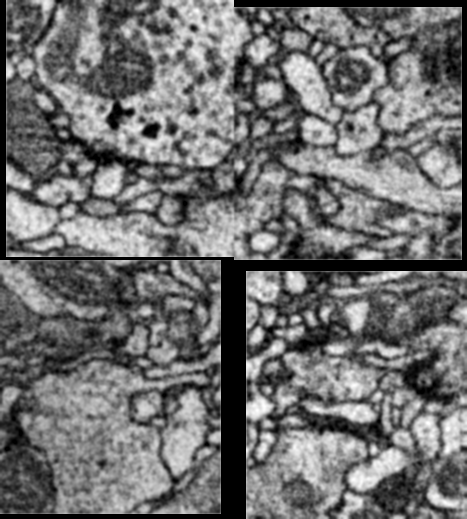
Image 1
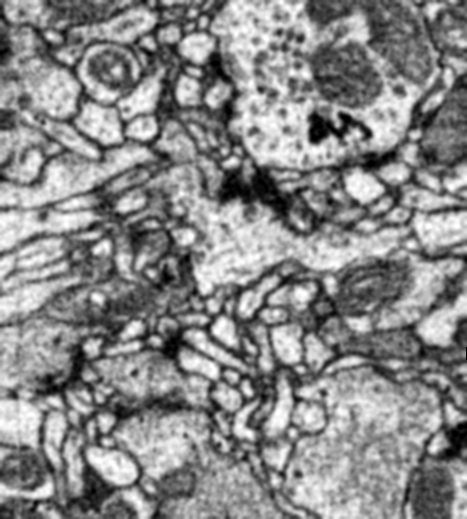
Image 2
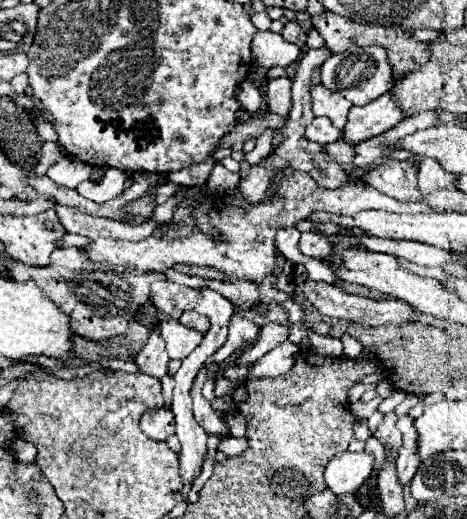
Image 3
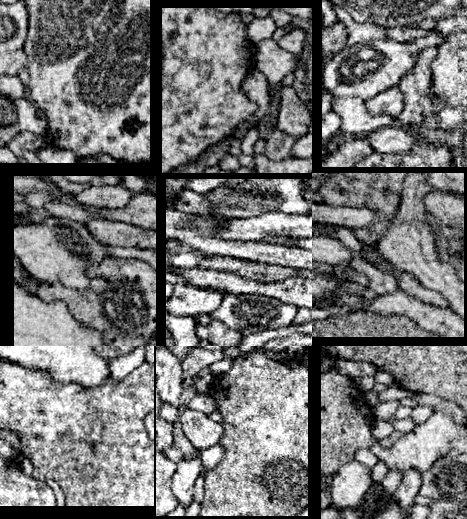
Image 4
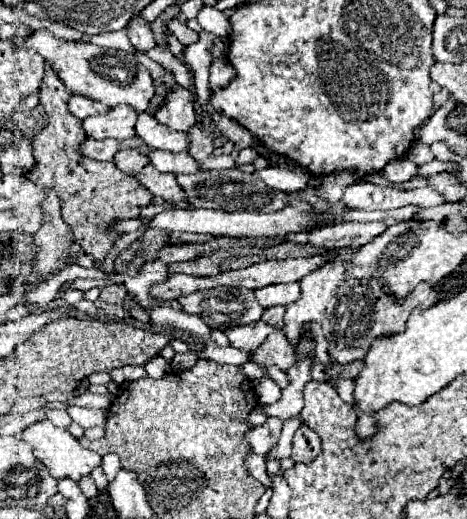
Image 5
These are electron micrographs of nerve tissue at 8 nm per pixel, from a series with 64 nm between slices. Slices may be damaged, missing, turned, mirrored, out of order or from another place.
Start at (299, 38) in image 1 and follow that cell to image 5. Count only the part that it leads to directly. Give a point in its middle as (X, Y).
(179, 30)

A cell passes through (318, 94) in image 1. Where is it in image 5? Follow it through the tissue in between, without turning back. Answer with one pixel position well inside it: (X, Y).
(118, 124)

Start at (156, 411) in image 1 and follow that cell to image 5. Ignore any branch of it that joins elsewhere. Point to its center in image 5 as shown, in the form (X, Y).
(305, 444)

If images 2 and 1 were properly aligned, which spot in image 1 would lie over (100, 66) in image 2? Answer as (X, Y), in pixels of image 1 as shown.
(360, 72)

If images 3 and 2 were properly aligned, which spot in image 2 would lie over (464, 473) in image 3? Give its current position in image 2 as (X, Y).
(2, 473)

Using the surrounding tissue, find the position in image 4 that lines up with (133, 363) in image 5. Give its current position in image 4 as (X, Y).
(342, 363)

